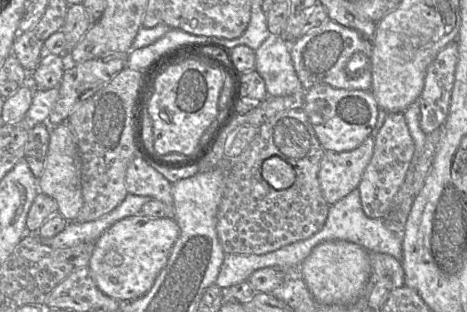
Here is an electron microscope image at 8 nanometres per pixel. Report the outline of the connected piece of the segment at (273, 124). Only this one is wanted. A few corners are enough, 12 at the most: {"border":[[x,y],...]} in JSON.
{"border":[[283,111],[226,171],[224,252],[266,254],[318,232],[324,153]]}

